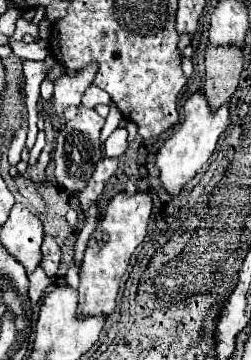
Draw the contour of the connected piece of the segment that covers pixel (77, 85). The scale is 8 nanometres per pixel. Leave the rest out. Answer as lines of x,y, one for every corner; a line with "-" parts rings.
87,64
81,70
77,70
77,74
73,74
73,76
69,76
69,74
59,76
53,82
55,84
55,94
49,102
49,112
61,116
63,108
79,104
81,96
91,86
95,74
97,74
97,64

